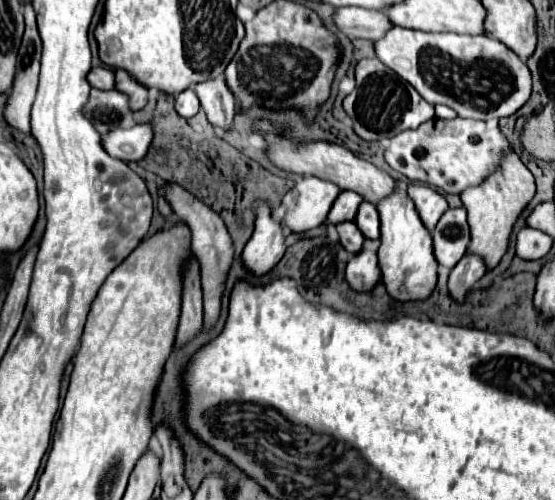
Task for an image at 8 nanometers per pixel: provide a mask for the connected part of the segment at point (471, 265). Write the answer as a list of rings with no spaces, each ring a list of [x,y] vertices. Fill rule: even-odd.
[[[466,254],[450,272],[448,278],[448,294],[454,302],[462,304],[470,290],[478,284],[478,280],[486,274],[486,266],[482,258]]]

